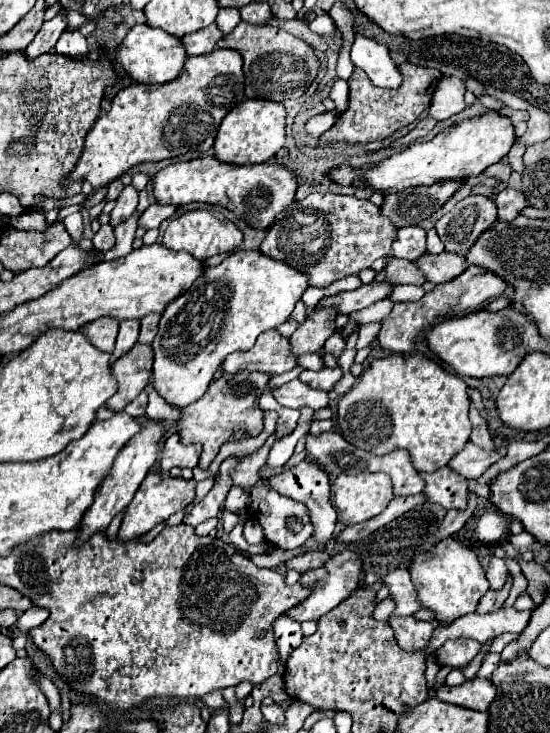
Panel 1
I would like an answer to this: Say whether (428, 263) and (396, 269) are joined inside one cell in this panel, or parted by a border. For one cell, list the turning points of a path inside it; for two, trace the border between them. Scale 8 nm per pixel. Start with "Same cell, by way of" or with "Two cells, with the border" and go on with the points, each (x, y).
Two cells, with the border (415, 263), (415, 266), (417, 266), (417, 268), (420, 270), (420, 273), (423, 273), (424, 277), (426, 277), (426, 280)

